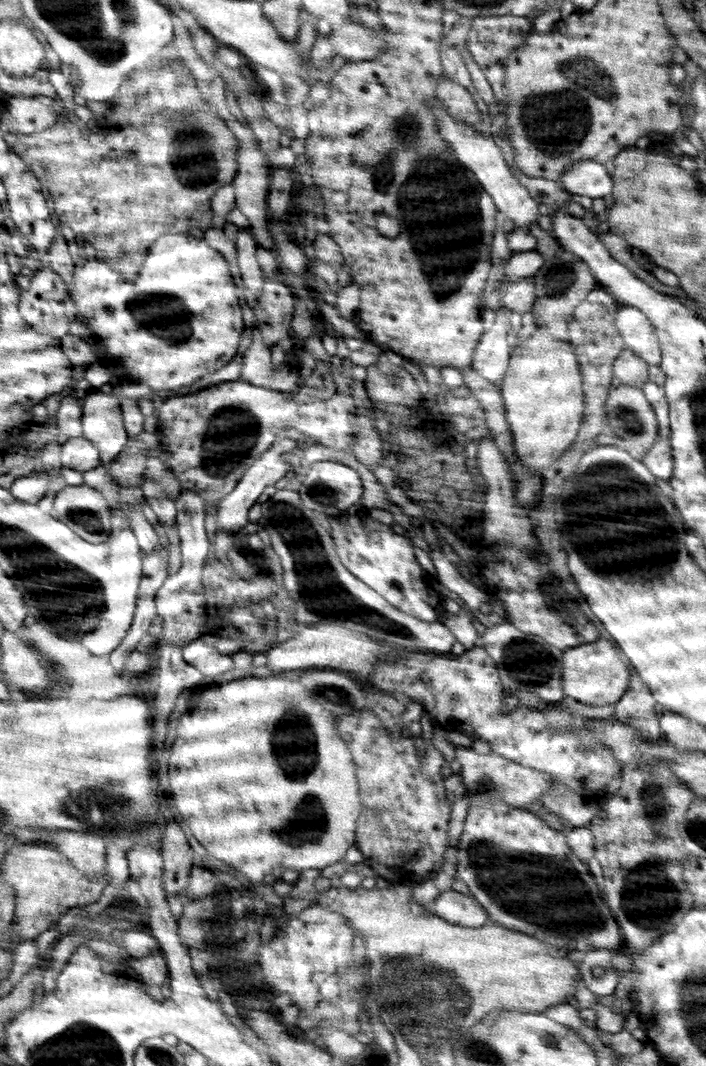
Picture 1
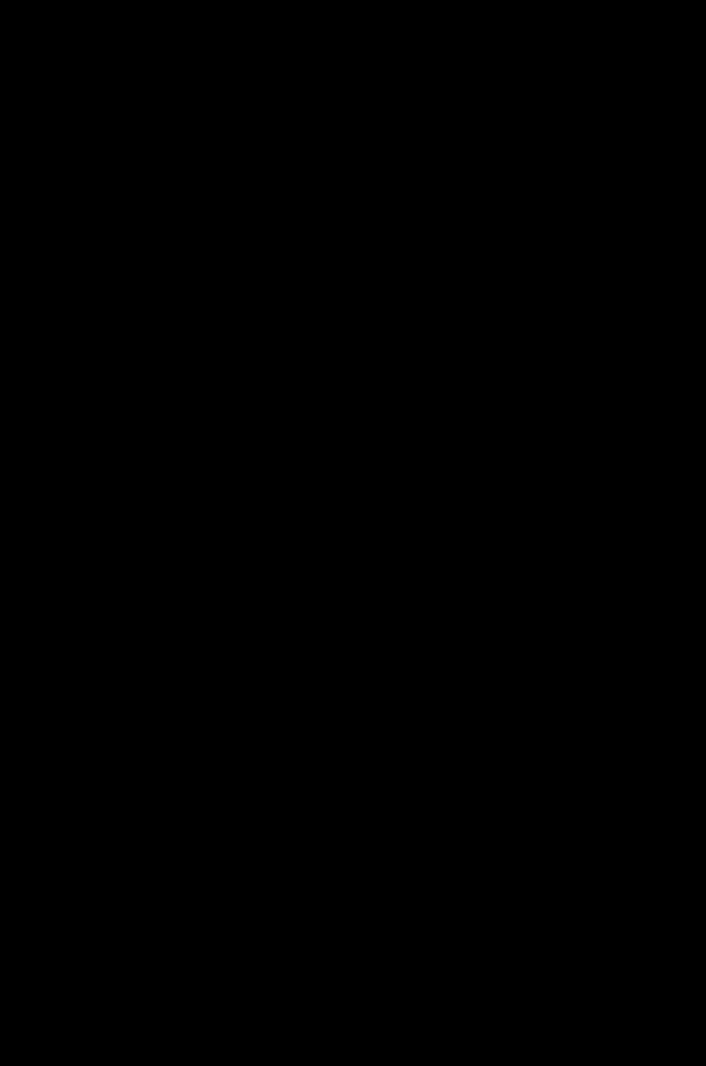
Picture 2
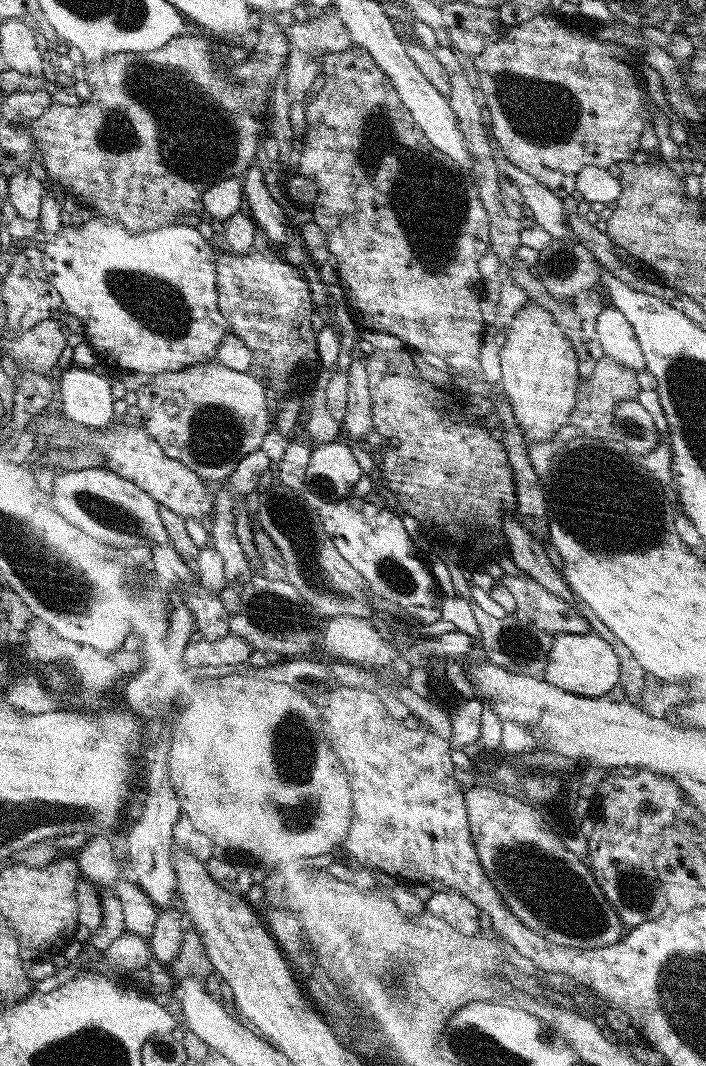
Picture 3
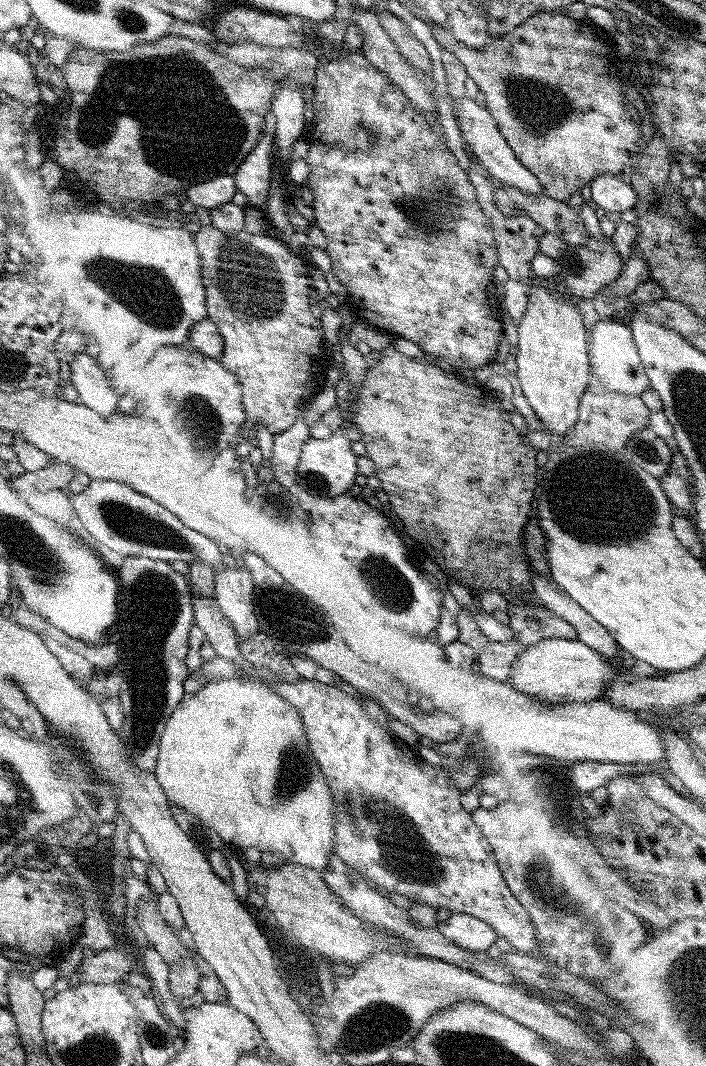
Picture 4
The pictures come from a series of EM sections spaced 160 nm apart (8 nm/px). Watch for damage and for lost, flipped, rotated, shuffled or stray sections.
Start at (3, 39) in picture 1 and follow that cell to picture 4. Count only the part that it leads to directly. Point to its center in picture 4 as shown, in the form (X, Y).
(13, 73)

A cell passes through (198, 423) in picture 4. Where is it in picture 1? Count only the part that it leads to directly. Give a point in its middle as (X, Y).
(212, 438)

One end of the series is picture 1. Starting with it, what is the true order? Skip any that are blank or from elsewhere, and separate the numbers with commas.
1, 3, 4

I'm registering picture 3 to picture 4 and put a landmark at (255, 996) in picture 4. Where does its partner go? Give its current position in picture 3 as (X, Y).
(267, 996)

